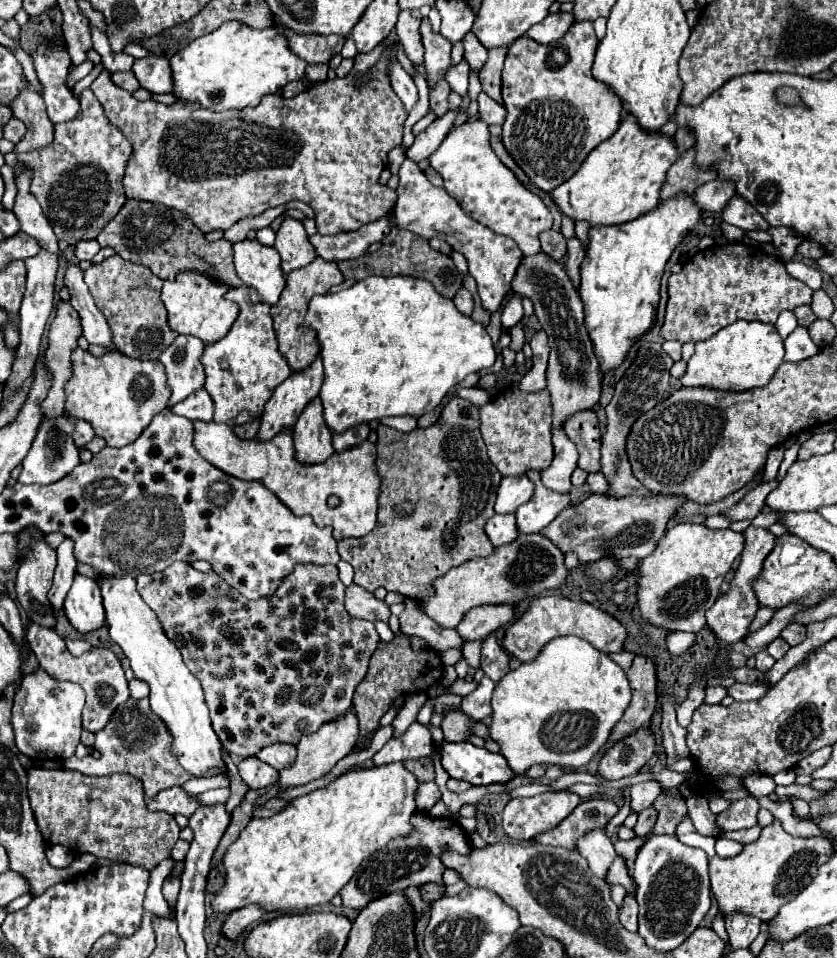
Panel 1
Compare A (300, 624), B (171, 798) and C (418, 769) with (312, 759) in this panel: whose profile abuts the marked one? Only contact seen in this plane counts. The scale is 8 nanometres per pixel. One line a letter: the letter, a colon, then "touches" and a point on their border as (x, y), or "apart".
A: touches (325, 723)
B: apart
C: apart

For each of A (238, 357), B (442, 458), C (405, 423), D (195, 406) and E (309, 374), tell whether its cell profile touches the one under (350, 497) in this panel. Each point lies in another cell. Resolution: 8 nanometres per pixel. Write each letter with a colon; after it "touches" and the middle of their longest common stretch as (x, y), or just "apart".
A: touches (222, 423)
B: touches (378, 498)
C: apart
D: touches (202, 421)
E: touches (273, 436)

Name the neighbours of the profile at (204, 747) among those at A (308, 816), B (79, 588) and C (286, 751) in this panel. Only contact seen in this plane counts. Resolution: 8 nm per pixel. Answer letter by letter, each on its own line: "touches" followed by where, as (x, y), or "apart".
A: apart
B: touches (102, 601)
C: apart

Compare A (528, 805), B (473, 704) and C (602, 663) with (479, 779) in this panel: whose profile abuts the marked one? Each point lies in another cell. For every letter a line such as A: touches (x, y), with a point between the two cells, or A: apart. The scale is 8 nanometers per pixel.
A: apart
B: apart
C: touches (507, 763)

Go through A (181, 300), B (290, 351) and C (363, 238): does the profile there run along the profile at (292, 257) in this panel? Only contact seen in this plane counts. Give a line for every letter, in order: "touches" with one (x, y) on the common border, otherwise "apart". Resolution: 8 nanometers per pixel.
A: apart
B: touches (300, 267)
C: touches (312, 246)

